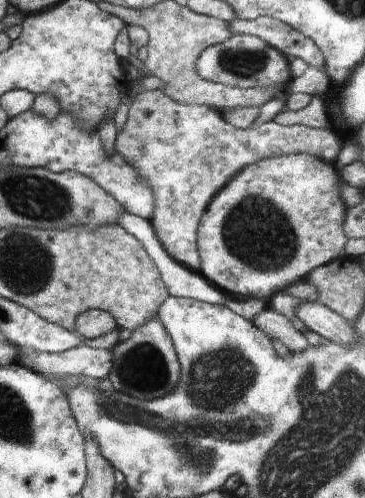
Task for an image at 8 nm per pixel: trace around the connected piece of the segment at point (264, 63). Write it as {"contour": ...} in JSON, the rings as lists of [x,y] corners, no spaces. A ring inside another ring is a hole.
{"contour":[[[233,34],[225,42],[206,48],[198,59],[196,67],[198,76],[206,80],[244,89],[280,86],[290,80],[288,64],[278,49],[265,44],[260,37],[244,34]]]}

